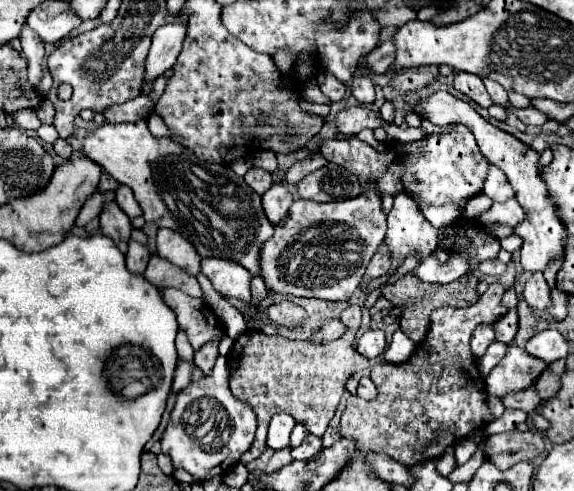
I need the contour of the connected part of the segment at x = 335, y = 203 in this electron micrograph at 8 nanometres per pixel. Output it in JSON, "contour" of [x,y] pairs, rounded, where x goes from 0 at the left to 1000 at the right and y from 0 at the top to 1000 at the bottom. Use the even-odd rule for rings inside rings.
{"contour":[[[648,379],[624,403],[580,407],[571,415],[516,407],[456,505],[453,550],[463,587],[484,599],[603,615],[624,587],[669,477],[672,436],[666,428],[666,403]]]}

